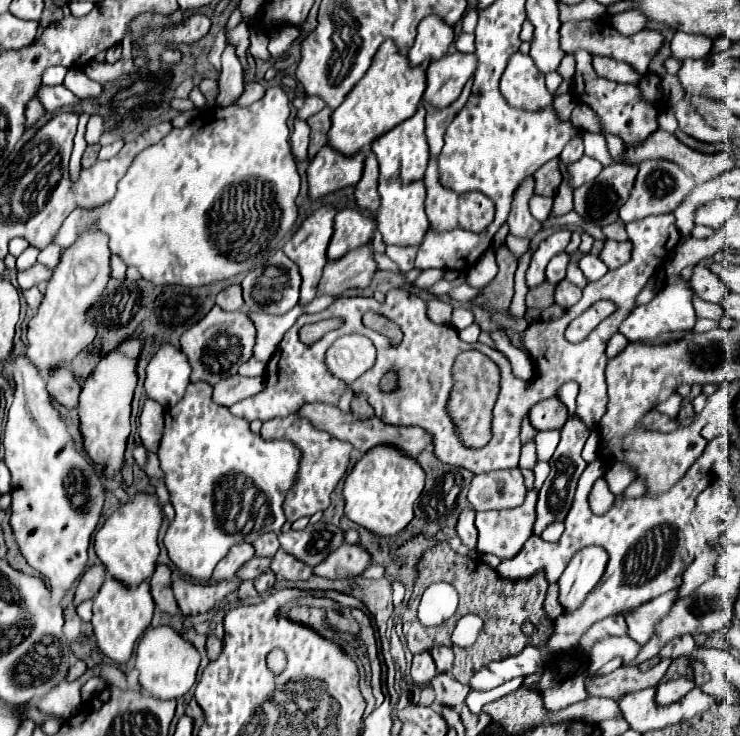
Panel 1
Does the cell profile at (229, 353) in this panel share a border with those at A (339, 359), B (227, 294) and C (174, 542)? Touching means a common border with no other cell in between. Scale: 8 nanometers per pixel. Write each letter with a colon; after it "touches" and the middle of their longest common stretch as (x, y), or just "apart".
A: apart
B: touches (227, 310)
C: touches (202, 381)

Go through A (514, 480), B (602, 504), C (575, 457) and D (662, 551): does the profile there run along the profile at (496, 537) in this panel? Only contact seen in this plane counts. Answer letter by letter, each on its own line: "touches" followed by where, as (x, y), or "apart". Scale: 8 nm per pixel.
A: touches (505, 508)
B: apart
C: touches (535, 512)
D: touches (518, 551)

